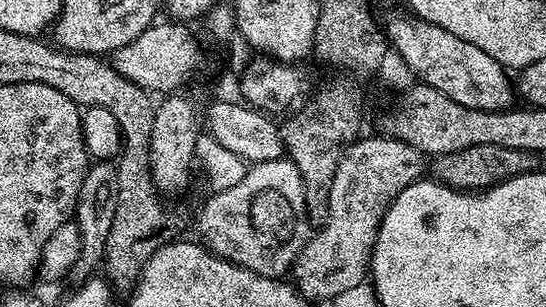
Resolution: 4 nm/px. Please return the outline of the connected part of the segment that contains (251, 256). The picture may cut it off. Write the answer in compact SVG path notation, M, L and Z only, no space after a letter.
M287 158L253 164L238 186L212 192L209 197L200 212L199 239L215 256L241 264L254 274L283 277L310 239L304 183Z

